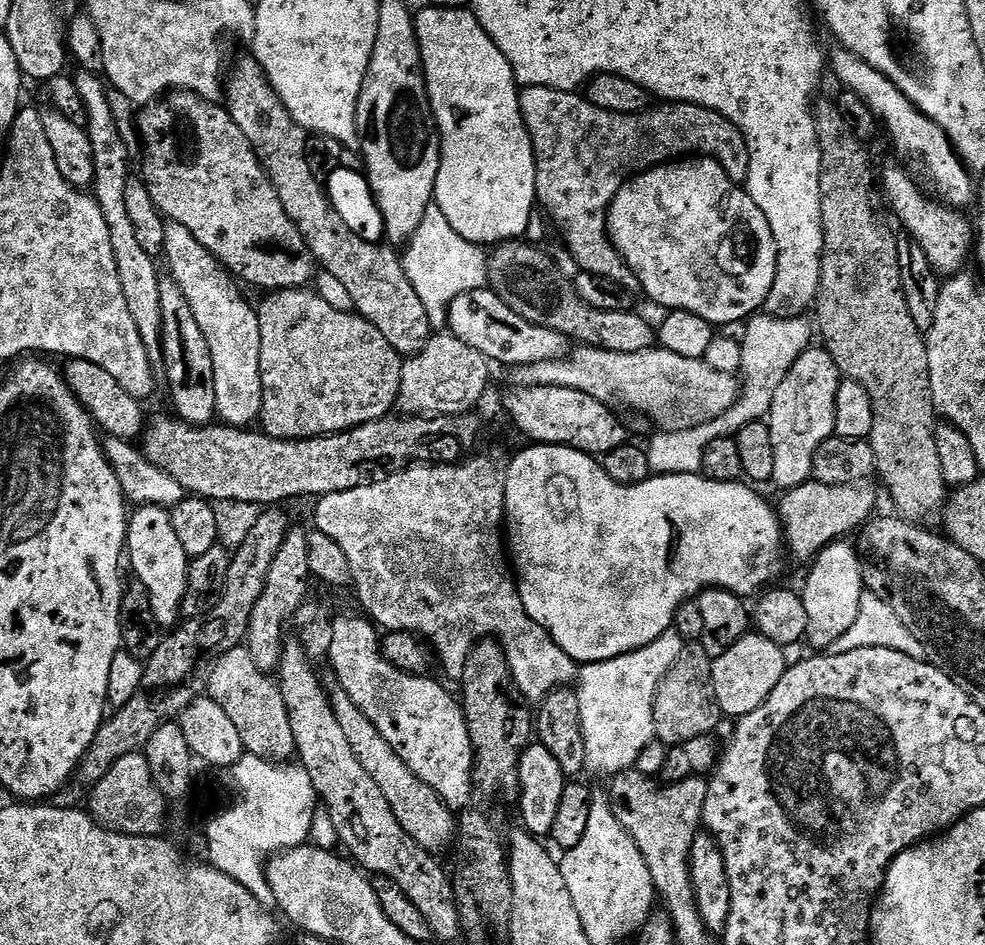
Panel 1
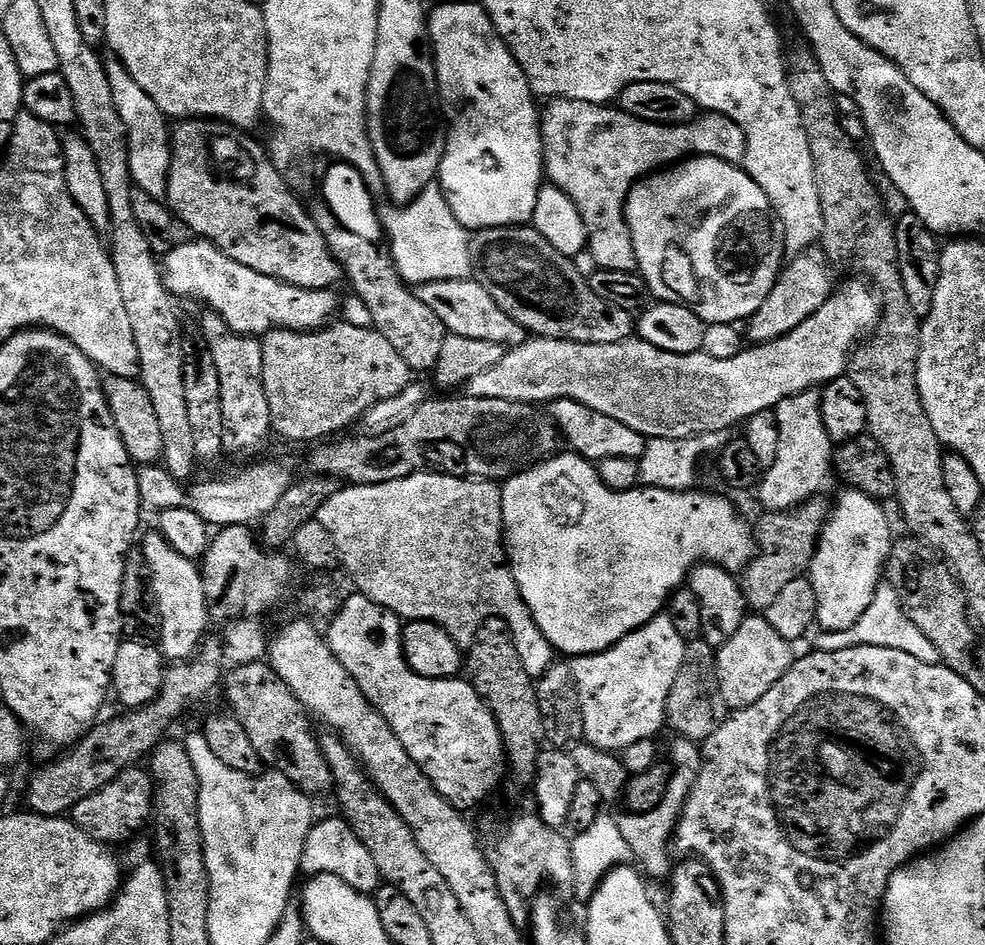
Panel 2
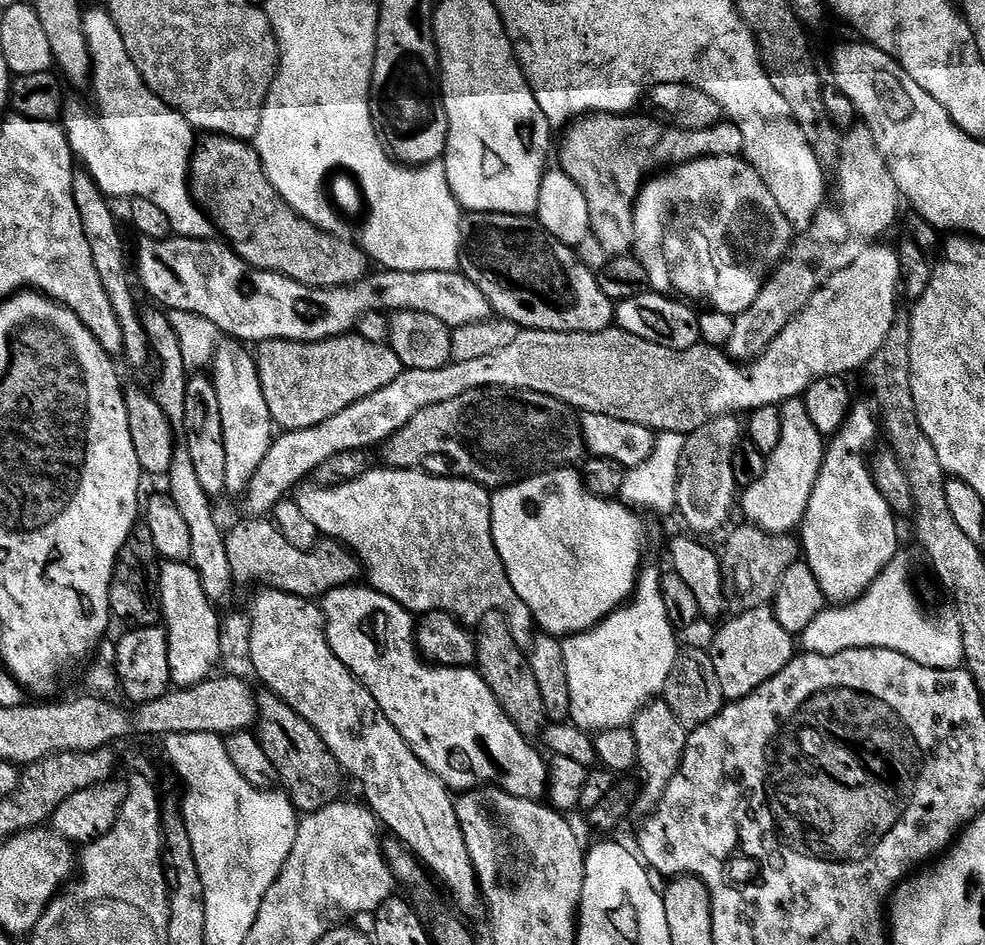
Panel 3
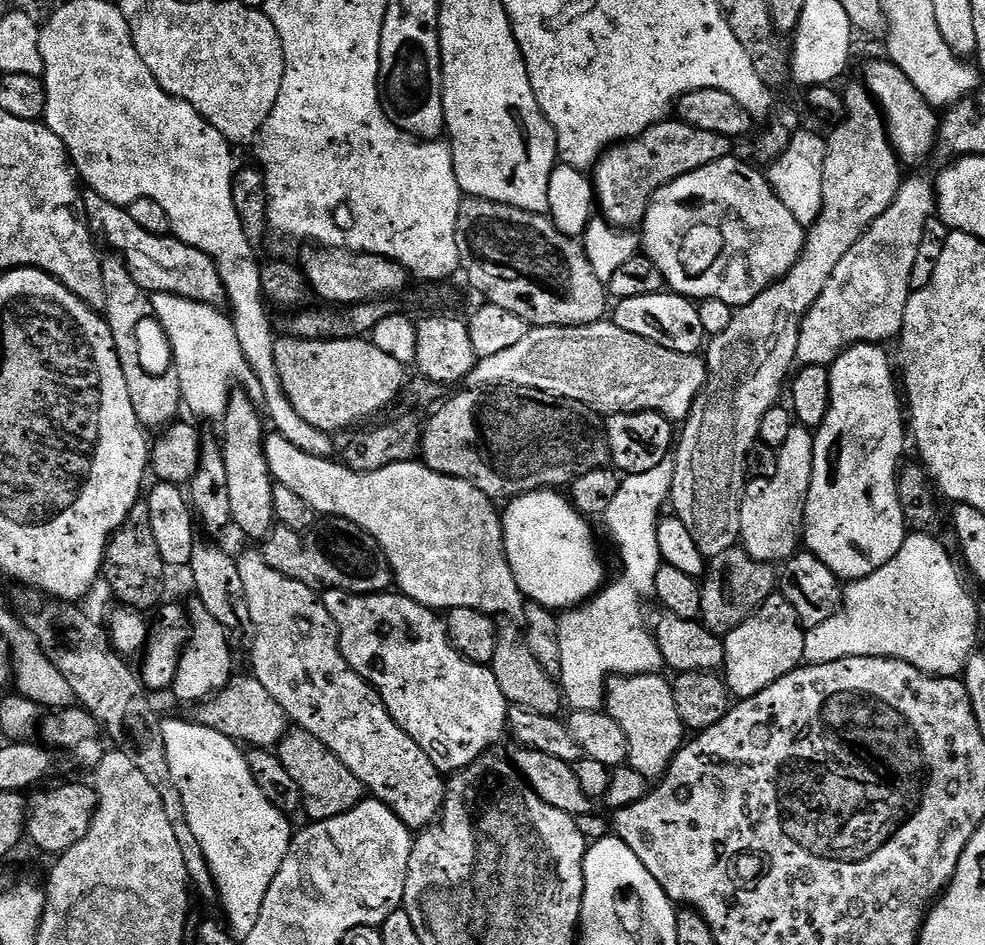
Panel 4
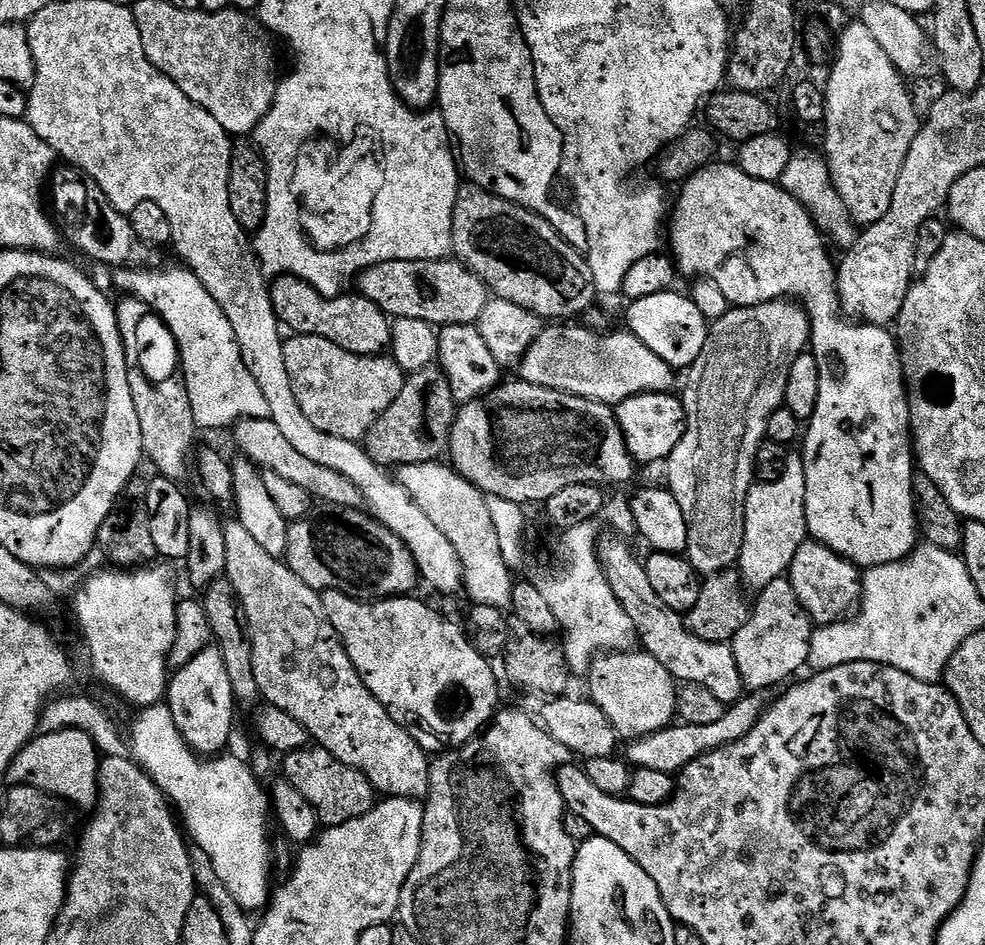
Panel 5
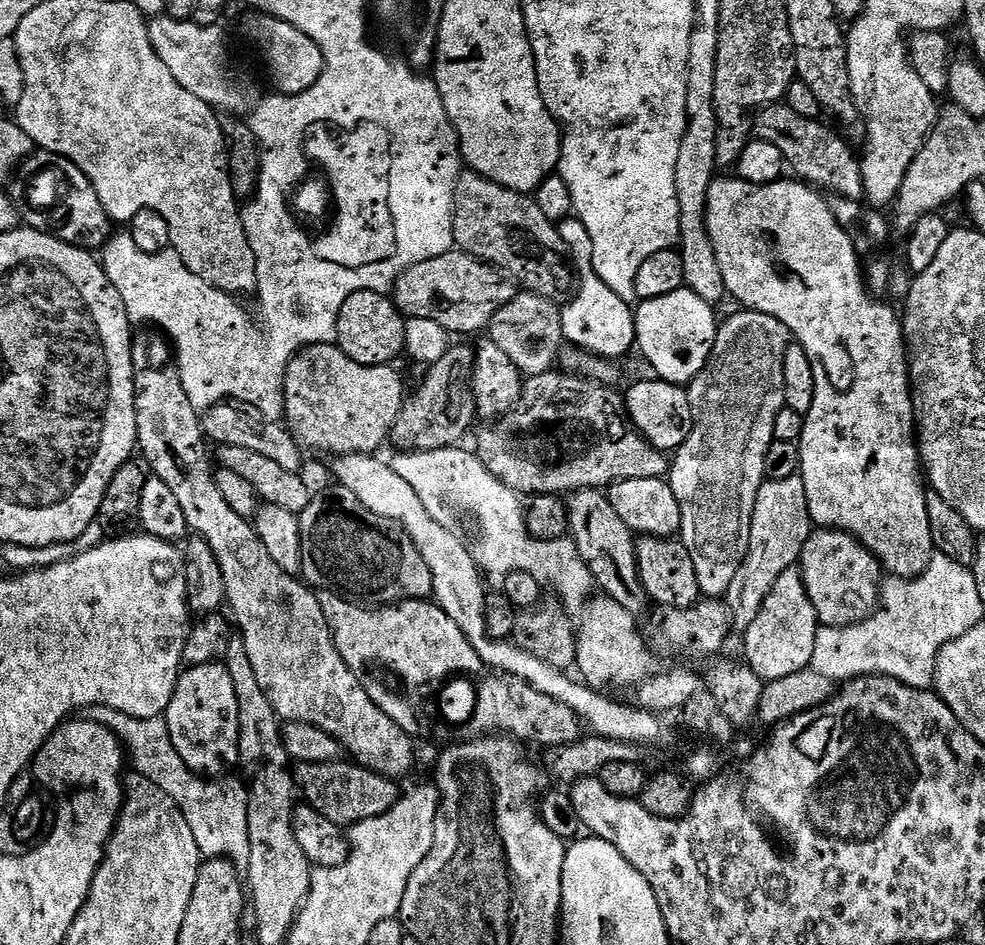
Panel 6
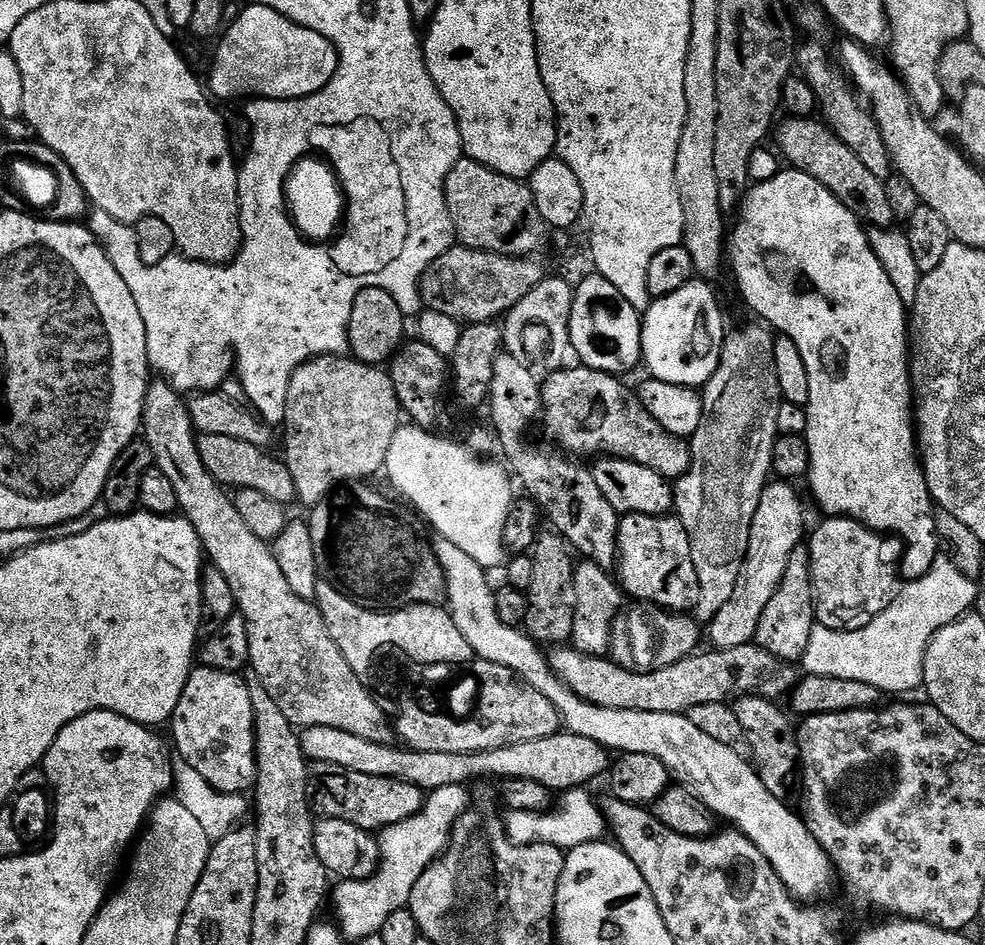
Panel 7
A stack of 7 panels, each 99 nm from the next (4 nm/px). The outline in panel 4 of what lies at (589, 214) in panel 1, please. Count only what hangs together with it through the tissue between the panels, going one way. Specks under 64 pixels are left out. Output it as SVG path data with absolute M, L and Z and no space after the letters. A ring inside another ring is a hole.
M669 118L661 124L650 126L650 130L641 136L621 140L619 144L605 148L590 172L599 215L612 227L621 230L632 230L643 225L648 203L656 191L674 182L674 178L682 178L682 174L690 174L702 166L710 166L710 162L733 155L732 144L733 137L710 134L710 130L698 130L679 118Z

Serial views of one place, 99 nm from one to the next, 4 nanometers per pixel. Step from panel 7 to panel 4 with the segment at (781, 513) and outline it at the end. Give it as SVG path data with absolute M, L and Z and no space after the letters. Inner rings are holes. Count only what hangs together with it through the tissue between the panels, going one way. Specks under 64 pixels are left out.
M794 426L790 430L784 445L778 449L778 474L769 480L749 479L744 489L740 507L739 543L748 551L750 558L773 566L795 556L802 544L804 531L804 503L810 490L810 478L814 470L815 435L803 426Z

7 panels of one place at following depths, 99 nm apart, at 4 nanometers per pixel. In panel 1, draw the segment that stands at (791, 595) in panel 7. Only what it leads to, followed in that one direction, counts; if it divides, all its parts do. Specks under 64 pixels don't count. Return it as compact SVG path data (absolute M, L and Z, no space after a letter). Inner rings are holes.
M749 631L726 654L715 657L712 662L712 681L714 682L714 698L718 698L718 706L725 717L739 718L746 714L754 714L762 702L774 694L774 686L782 682L786 671L784 664L785 649L779 648L770 638L761 636L759 632Z

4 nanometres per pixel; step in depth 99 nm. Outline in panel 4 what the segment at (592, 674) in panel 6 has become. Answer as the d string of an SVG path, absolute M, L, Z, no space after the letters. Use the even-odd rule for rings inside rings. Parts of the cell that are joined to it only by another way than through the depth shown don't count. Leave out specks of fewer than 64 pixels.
M660 674L614 676L606 685L606 711L615 718L618 726L622 726L622 730L626 730L628 764L652 782L663 777L686 743L686 729L682 718L678 718L674 690L662 677Z

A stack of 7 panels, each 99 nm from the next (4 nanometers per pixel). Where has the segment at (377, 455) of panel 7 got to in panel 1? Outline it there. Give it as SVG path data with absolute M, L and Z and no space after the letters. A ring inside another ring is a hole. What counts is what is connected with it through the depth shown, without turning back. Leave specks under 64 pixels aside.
M307 287L272 290L265 296L268 297L261 304L258 304L260 333L262 334L262 358L260 359L262 410L260 411L259 423L267 436L273 436L279 440L309 440L315 436L329 436L335 432L344 432L347 428L357 428L366 422L381 420L383 416L389 415L397 407L400 399L400 387L402 386L404 360L394 350L394 346L390 346L390 342L386 342L384 335L378 331L378 326L374 326L355 311L334 310L334 306L329 306L315 290L309 290Z

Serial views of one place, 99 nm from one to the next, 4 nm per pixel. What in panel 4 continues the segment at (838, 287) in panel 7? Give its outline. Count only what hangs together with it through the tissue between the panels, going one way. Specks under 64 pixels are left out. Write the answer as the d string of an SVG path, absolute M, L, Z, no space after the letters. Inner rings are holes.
M730 155L718 162L710 162L710 166L702 166L690 174L682 174L682 178L674 178L674 182L662 186L656 191L652 201L648 203L648 212L644 216L642 225L642 231L644 231L644 236L642 232L643 255L649 256L654 262L654 266L658 266L658 270L662 270L662 278L665 285L675 295L686 296L693 302L721 300L730 305L734 310L743 308L745 304L754 302L754 298L758 298L758 294L762 294L771 284L775 284L777 280L781 280L791 270L794 262L798 262L798 258L802 254L806 235L805 225L800 224L798 218L794 218L794 214L790 214L790 210L786 210L782 198L778 198L778 194L773 190L771 184L769 184L767 175L761 169L759 172L758 169L751 168L746 161L736 159L735 155ZM855 344L853 348L846 351L830 365L830 406L826 418L820 427L815 429L814 435L814 470L810 478L810 490L804 503L804 531L802 533L802 544L807 551L815 554L819 560L826 562L830 570L842 582L861 580L874 570L882 570L882 566L892 563L894 554L902 550L902 542L906 535L904 523L904 507L900 505L900 485L898 473L902 467L904 456L904 436L906 440L906 408L902 403L902 392L898 387L898 376L892 373L892 364L888 361L885 349L879 344Z

